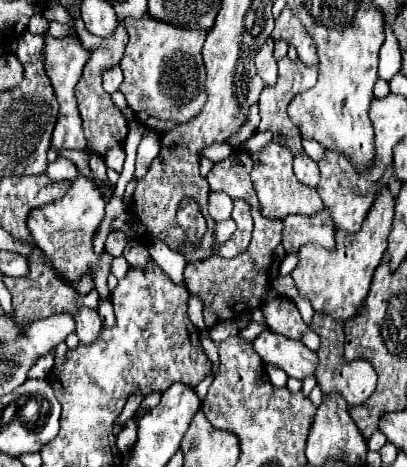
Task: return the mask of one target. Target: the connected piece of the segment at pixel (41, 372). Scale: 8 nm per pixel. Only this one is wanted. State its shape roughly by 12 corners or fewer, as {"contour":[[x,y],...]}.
{"contour":[[54,352],[42,356],[28,372],[30,378],[46,378],[54,366]]}

